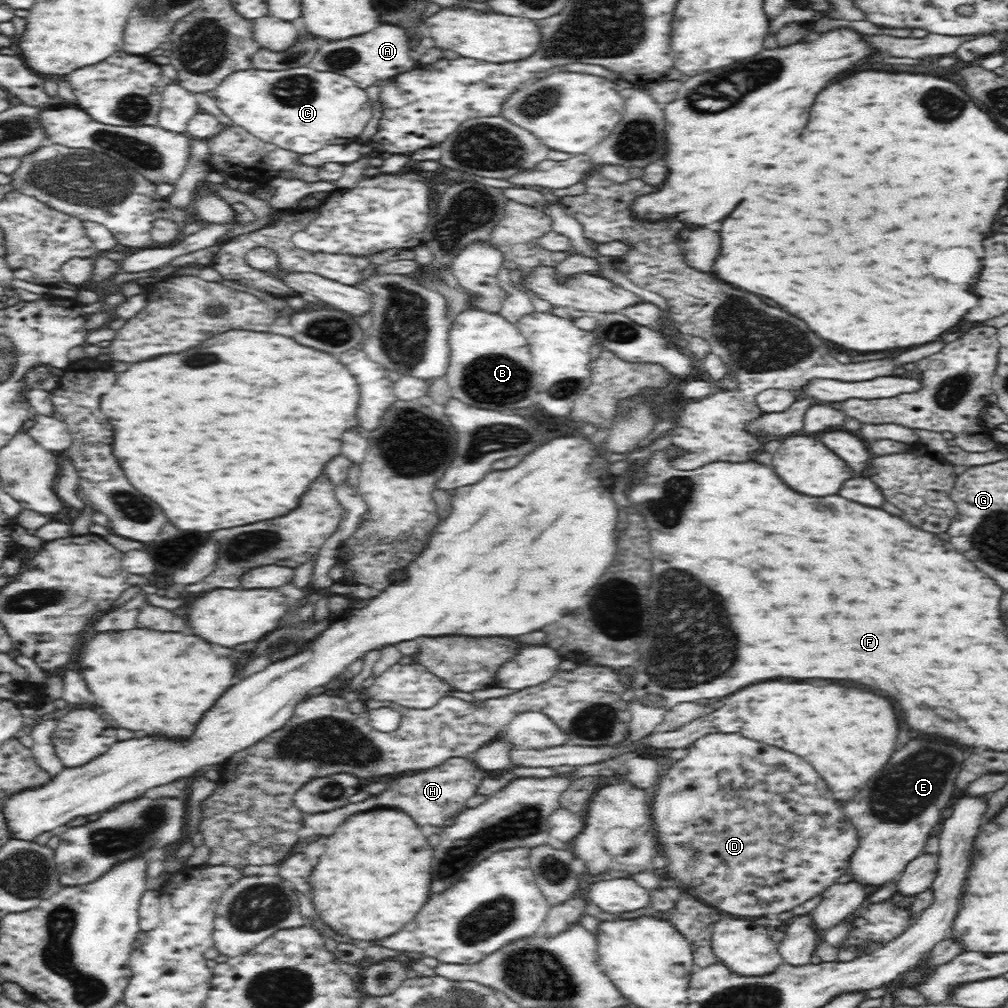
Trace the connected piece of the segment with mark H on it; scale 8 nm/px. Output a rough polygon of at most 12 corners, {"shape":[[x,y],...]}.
{"shape":[[450,758],[392,778],[358,804],[304,820],[332,834],[348,816],[406,812],[416,826],[445,826],[488,771]]}

